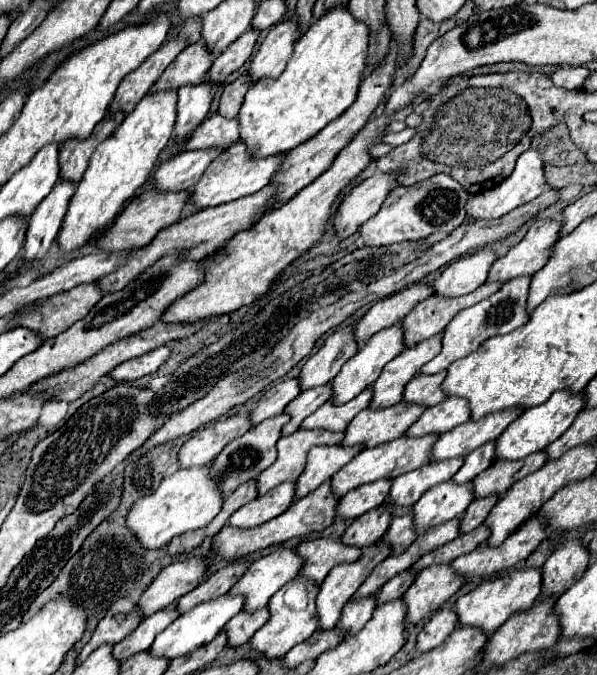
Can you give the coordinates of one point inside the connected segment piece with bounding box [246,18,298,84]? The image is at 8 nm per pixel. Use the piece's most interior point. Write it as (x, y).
(273, 55)

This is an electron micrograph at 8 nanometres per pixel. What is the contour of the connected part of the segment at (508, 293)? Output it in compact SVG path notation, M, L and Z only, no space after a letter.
M520 276L514 278L510 282L506 282L496 294L492 294L490 298L462 310L444 330L444 338L442 338L442 352L430 360L428 364L422 366L422 374L436 374L440 370L446 370L452 362L468 356L470 352L474 352L484 340L496 336L496 334L508 334L514 328L526 324L530 320L530 314L526 310L526 298L528 298L528 286L530 286L530 276Z

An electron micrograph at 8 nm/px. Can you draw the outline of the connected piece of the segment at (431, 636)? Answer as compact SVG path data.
M440 608L434 616L424 624L418 634L418 652L428 652L444 642L444 638L456 628L456 612L452 608Z

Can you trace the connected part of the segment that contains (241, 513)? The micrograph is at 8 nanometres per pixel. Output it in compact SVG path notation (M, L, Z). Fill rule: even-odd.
M284 482L284 484L276 486L274 490L266 492L264 496L254 498L246 506L238 508L234 512L234 516L230 516L230 526L254 528L254 526L260 526L260 524L280 516L296 500L296 492L294 490L296 490L294 482Z

